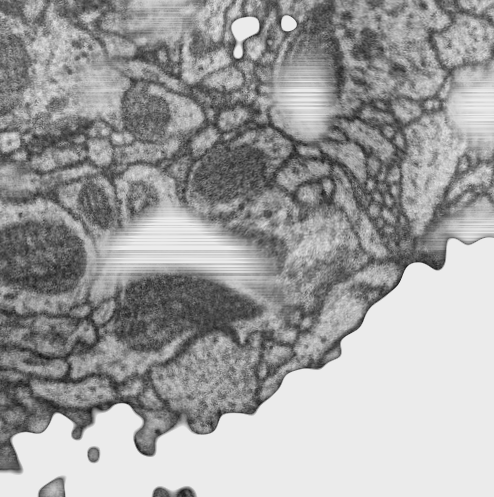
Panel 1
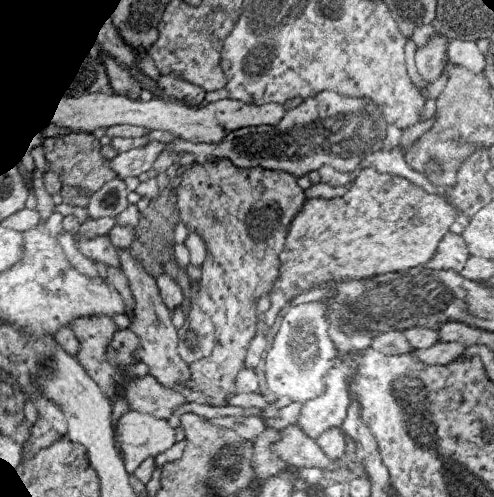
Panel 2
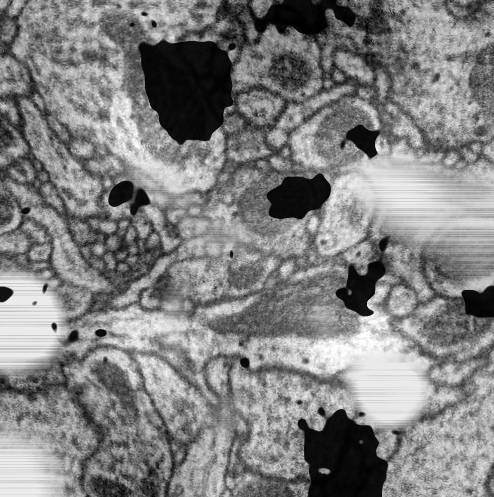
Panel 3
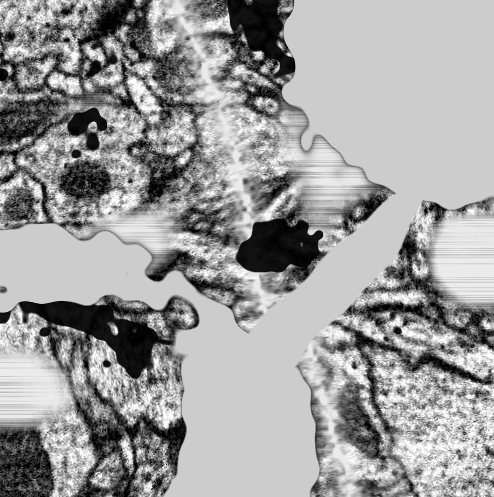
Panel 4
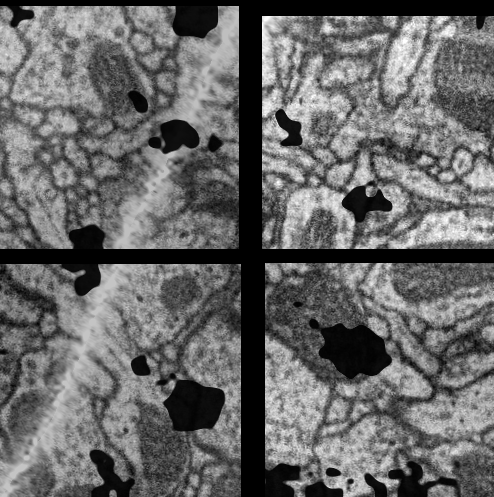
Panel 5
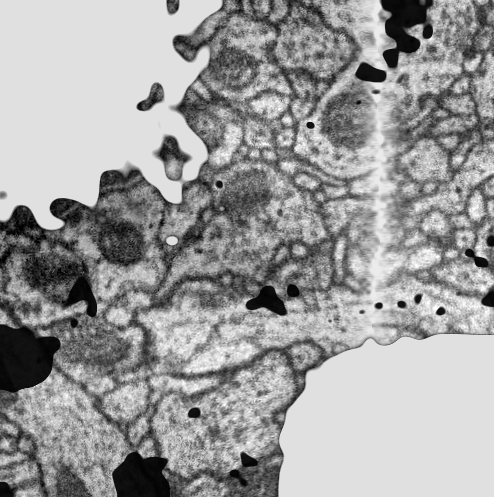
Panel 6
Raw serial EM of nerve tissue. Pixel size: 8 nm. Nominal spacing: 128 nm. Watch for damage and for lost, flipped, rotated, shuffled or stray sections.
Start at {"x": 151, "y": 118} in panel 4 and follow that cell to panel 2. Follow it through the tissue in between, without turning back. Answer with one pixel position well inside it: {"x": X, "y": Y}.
{"x": 301, "y": 351}

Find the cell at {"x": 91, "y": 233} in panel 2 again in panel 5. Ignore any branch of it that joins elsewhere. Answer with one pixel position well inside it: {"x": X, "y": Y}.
{"x": 75, "y": 157}

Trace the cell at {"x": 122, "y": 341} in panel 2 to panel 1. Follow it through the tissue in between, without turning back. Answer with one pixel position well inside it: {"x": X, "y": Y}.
{"x": 264, "y": 74}

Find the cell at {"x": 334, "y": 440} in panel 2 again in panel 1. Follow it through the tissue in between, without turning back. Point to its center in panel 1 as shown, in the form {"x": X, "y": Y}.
{"x": 96, "y": 202}

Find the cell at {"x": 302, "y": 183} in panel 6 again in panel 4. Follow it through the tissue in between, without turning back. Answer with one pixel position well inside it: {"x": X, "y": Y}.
{"x": 263, "y": 103}

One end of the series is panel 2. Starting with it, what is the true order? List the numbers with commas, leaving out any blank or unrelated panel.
2, 5, 1, 3, 6, 4

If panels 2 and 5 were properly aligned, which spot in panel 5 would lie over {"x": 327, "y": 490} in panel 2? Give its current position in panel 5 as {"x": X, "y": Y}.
{"x": 414, "y": 152}

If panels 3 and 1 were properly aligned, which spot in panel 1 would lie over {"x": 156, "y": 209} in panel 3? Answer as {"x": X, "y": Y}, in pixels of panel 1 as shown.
{"x": 351, "y": 155}

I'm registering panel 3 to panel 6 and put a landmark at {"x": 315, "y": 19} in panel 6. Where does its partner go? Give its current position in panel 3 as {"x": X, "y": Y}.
{"x": 209, "y": 7}

